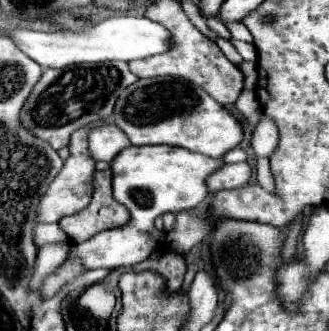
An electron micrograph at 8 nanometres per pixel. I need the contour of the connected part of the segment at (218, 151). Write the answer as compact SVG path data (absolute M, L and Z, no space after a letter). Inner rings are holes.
M171 76L141 78L129 88L125 88L113 110L113 124L117 124L135 146L181 146L191 152L205 154L209 158L221 158L225 152L229 152L243 140L241 124L227 108L217 104L199 86Z

